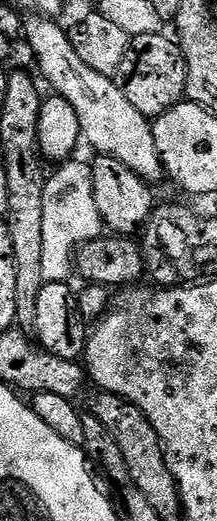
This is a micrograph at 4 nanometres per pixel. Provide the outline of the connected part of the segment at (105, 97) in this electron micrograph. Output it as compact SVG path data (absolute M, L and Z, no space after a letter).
M33 18L24 29L24 39L29 39L29 48L41 67L40 75L45 75L44 83L53 87L56 95L67 98L71 106L75 106L75 114L79 114L79 126L84 143L90 144L94 153L102 156L119 158L125 166L131 166L137 174L150 182L156 182L160 176L166 175L161 164L161 155L155 146L155 134L150 117L139 114L127 98L123 98L123 90L111 76L98 74L79 58L75 46L71 42L69 32L57 25L53 18Z

